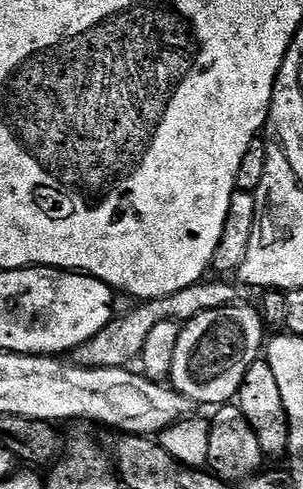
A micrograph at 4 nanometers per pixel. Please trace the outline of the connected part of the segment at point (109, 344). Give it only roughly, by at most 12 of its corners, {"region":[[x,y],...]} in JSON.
{"region":[[202,280],[137,304],[71,351],[83,370],[129,368],[164,322],[242,301],[242,287]]}

